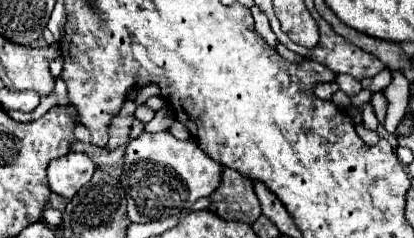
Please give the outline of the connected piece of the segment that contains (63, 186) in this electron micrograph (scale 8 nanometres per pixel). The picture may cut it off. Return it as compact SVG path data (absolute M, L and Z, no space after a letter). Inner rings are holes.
M68 153L48 165L48 185L54 193L72 199L90 179L96 165L86 153Z

